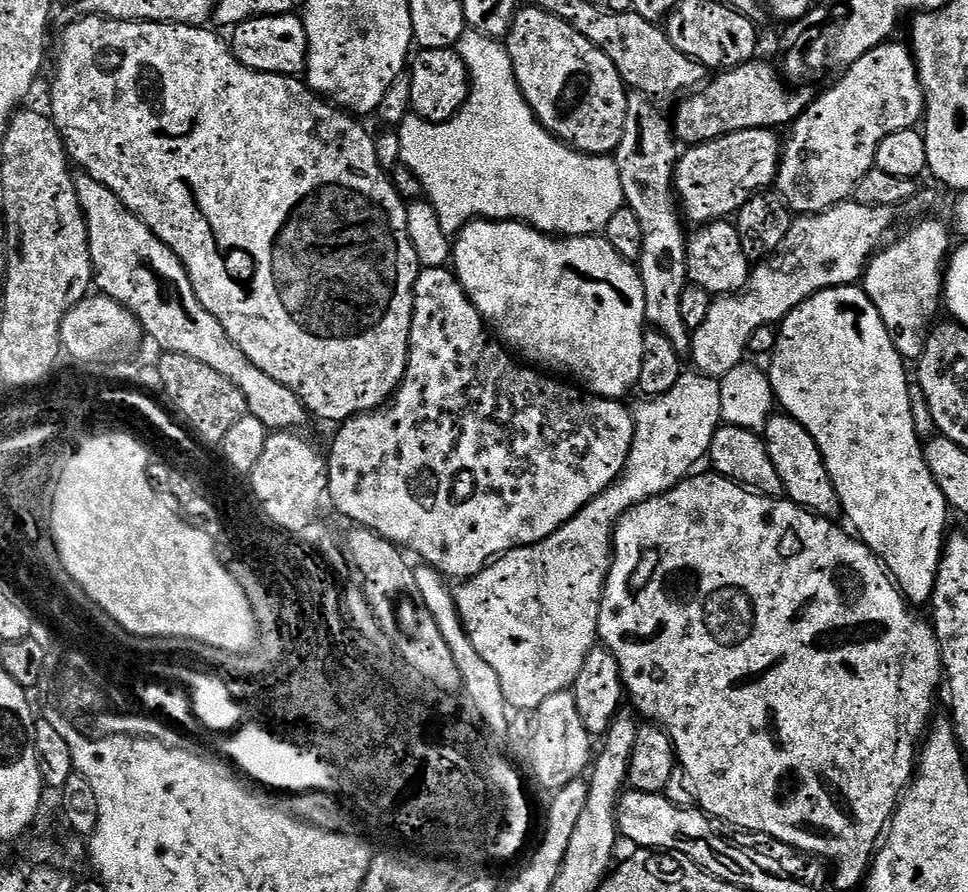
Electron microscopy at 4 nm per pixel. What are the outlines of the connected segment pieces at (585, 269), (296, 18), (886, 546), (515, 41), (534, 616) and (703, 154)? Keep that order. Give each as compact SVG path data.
M473 220L461 230L454 240L454 271L464 292L472 299L473 304L485 321L494 329L495 335L509 349L515 350L529 365L539 366L544 370L556 370L561 368L569 372L587 391L597 395L606 396L609 400L620 400L628 391L635 389L639 382L639 372L642 370L643 340L646 333L646 321L644 311L646 310L646 298L644 287L637 265L631 260L624 260L610 246L610 242L603 235L593 234L591 236L574 236L571 238L553 238L551 235L537 232L535 228L514 220Z
M299 15L254 16L235 25L231 32L230 47L242 66L279 76L299 77L305 71L308 63L308 39L306 26Z
M860 286L826 288L822 292L816 292L809 300L802 301L789 316L784 317L778 328L776 350L771 353L771 360L772 368L767 369L767 374L768 379L772 382L772 395L778 401L779 407L781 404L784 407L781 409L787 415L794 417L816 439L822 458L826 462L828 473L838 490L843 515L845 517L848 515L852 519L853 526L856 527L854 529L855 535L863 540L864 545L872 553L880 557L889 576L895 580L896 587L904 593L905 601L911 602L913 605L915 605L914 603L927 605L932 599L932 592L936 589L936 575L940 569L940 561L946 543L944 527L948 524L950 507L938 482L928 468L925 445L922 443L922 439L920 440L919 434L916 433L916 416L912 413L912 392L908 389L910 372L904 369L906 361L900 355L900 351L897 350L896 343L888 333L888 328L878 314L874 302L870 302L870 298Z
M521 7L506 35L506 47L518 86L547 132L589 156L615 153L626 126L629 89L594 42L546 10Z
M703 374L691 375L681 378L674 390L645 399L645 404L635 409L636 433L632 439L632 449L623 475L616 483L590 501L573 520L550 534L550 538L499 556L477 576L463 581L455 589L456 605L464 631L468 633L470 642L474 642L474 650L478 650L478 654L482 654L482 658L494 666L494 674L498 674L498 682L502 682L502 694L509 709L539 709L540 704L550 698L550 694L571 689L576 683L582 662L586 662L588 652L598 640L596 627L600 617L600 602L604 598L603 586L608 579L608 570L612 567L617 522L633 504L670 491L693 471L692 464L707 457L710 442L722 424L720 381Z
M751 128L711 140L705 144L689 147L688 152L679 157L676 165L674 191L678 197L679 207L683 215L693 220L693 225L710 224L714 220L722 220L739 212L749 196L767 189L768 184L777 179L778 169L782 161L782 140L771 128Z

